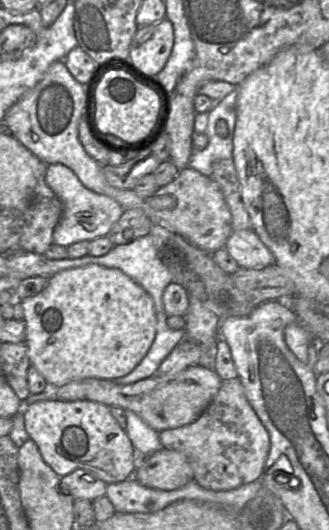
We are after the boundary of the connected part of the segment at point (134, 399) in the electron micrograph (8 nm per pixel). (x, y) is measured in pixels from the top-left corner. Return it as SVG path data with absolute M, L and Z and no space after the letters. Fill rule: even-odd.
M192 365L174 375L154 375L133 384L121 385L114 380L86 378L70 382L56 388L56 397L63 401L91 400L108 406L120 406L124 410L132 410L156 432L182 427L194 422L216 397L222 384L221 378L212 368Z

